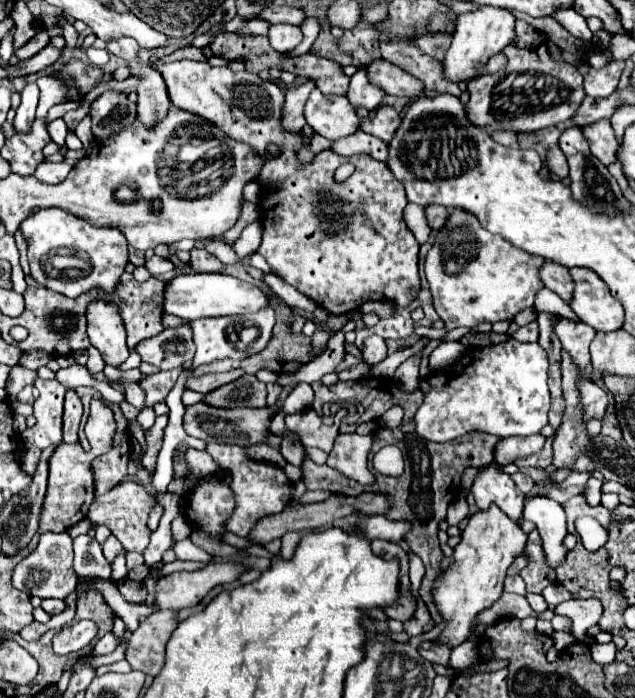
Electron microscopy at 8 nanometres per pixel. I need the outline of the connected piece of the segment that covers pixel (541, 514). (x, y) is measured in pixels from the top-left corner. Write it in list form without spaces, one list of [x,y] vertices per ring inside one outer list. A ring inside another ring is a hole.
[[[538,496],[536,500],[532,500],[524,506],[524,518],[532,520],[536,524],[536,528],[542,536],[546,564],[556,570],[568,552],[562,544],[564,536],[568,534],[564,508],[546,496]]]

